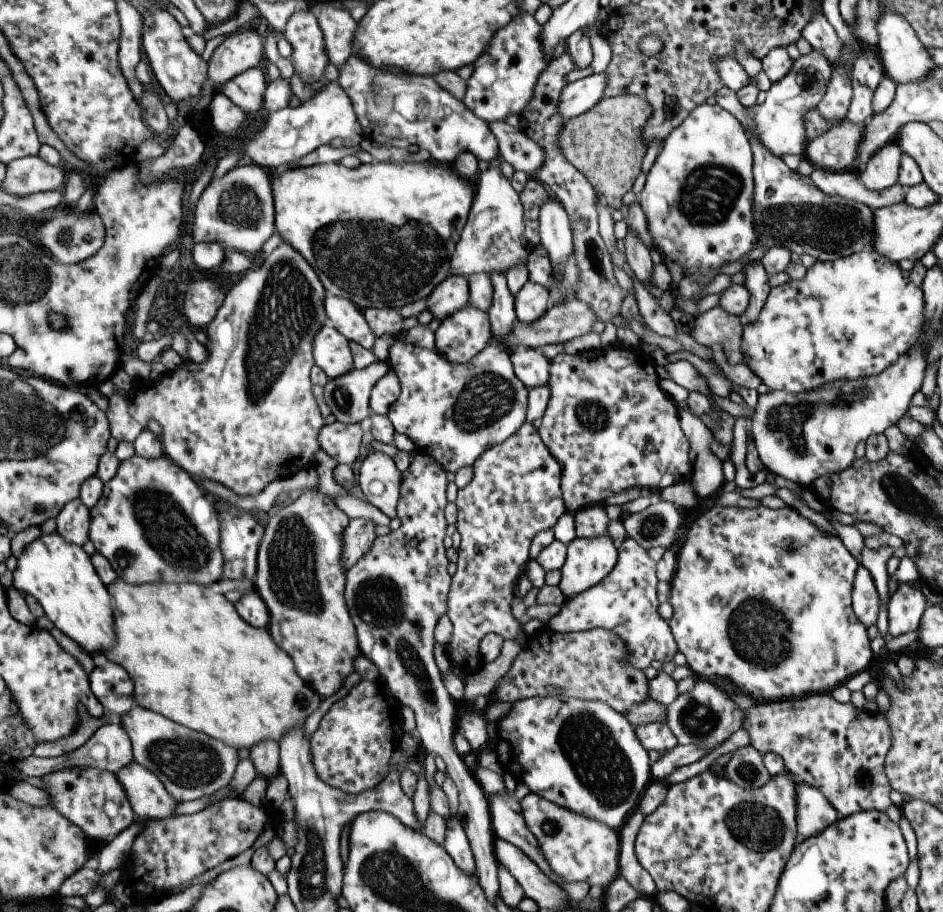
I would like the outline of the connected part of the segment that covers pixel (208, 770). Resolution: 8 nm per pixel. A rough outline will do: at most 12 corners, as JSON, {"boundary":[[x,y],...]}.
{"boundary":[[144,709],[117,719],[178,803],[234,776],[237,749]]}

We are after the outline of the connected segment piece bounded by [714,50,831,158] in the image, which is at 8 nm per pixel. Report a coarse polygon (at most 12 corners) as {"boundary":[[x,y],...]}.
{"boundary":[[799,55],[742,107],[731,89],[715,94],[745,133],[774,157],[801,156],[803,115],[826,91],[830,66]]}

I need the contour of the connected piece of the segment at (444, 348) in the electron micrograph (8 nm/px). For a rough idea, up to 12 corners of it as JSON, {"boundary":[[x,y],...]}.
{"boundary":[[467,304],[439,321],[434,350],[463,364],[491,340],[488,316]]}

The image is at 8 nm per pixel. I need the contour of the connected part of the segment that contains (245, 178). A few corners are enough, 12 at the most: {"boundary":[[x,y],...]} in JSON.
{"boundary":[[245,164],[210,180],[195,243],[253,254],[273,234],[269,176]]}

